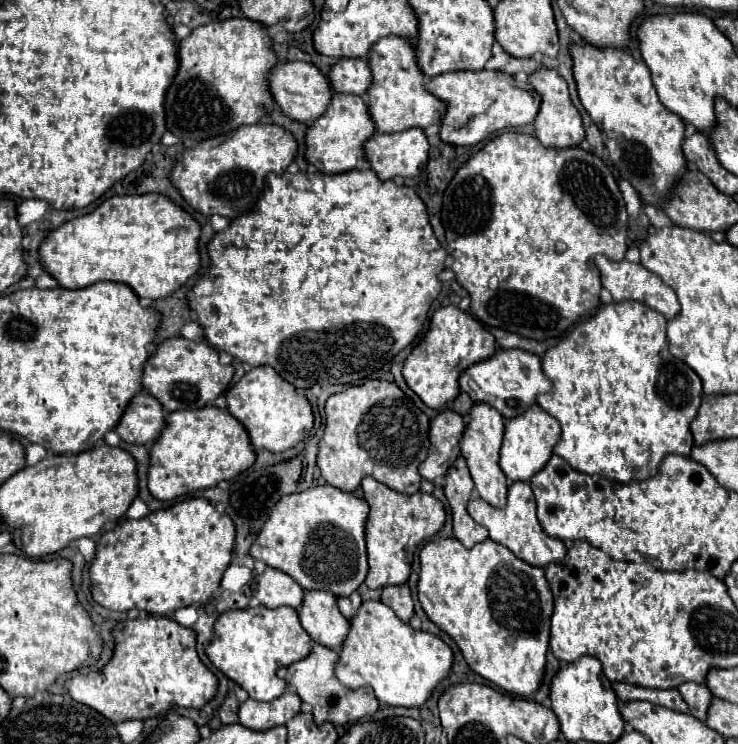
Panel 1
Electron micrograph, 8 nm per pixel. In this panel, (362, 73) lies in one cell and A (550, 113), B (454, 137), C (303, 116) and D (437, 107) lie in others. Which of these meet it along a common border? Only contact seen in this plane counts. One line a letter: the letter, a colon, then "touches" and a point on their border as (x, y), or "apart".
A: apart
B: apart
C: touches (330, 84)
D: touches (371, 76)

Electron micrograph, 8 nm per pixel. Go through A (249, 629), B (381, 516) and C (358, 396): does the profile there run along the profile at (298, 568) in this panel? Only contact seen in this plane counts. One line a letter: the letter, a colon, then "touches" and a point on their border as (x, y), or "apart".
A: apart
B: touches (365, 538)
C: touches (338, 488)

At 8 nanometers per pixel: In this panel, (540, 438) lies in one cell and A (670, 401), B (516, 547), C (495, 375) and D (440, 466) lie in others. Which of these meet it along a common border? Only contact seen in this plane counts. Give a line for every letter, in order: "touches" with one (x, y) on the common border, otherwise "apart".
A: touches (558, 423)
B: touches (520, 481)
C: touches (521, 413)
D: apart

